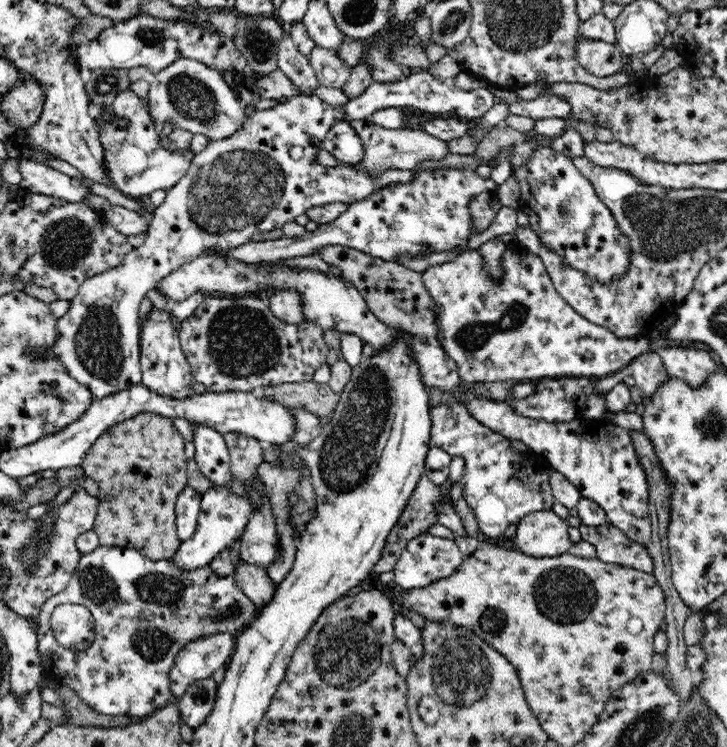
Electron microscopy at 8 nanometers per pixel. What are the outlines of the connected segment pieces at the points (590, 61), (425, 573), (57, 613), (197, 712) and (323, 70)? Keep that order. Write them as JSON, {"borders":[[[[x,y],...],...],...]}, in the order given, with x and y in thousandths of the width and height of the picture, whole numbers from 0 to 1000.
{"borders":[[[[795,48],[795,82],[812,99],[821,103],[856,98],[856,71],[846,58],[829,54],[806,54]]],[[[591,714],[572,716],[554,734],[553,743],[542,760],[545,782],[553,788],[580,787],[604,774],[613,774],[637,755],[640,743],[624,722],[597,718]]],[[[88,807],[70,822],[77,857],[95,871],[116,871],[131,859],[132,838],[127,818],[116,810]]],[[[293,906],[261,914],[253,929],[242,937],[249,965],[267,977],[278,972],[296,945],[297,932],[298,916]]],[[[435,62],[424,79],[436,99],[440,112],[451,118],[469,116],[480,107],[486,90],[481,90],[473,79],[465,76],[465,71]]]]}

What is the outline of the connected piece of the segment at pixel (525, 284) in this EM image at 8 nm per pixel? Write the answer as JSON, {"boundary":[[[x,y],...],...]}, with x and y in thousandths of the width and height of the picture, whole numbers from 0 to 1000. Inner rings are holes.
{"boundary":[[[702,323],[696,328],[693,337],[686,340],[686,373],[677,373],[671,368],[669,347],[663,344],[660,333],[638,336],[620,349],[590,356],[579,364],[583,383],[598,407],[604,439],[601,459],[629,487],[631,502],[640,513],[847,503],[861,487],[893,466],[893,451],[853,455],[834,439],[809,431],[769,395],[743,343],[713,323]]]}

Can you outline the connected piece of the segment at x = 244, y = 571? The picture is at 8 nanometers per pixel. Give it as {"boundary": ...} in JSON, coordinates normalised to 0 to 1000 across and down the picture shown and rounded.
{"boundary":[[[329,747],[319,770],[326,786],[344,803],[348,803],[355,814],[371,806],[381,783],[371,776],[366,762],[344,756]]]}

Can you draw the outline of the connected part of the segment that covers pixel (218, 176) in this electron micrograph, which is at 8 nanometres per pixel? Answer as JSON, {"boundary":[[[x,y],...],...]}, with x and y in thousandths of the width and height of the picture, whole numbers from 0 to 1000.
{"boundary":[[[580,94],[578,98],[572,99],[561,99],[556,102],[550,108],[545,108],[543,111],[512,111],[508,118],[488,134],[479,135],[476,139],[468,142],[459,142],[451,135],[442,134],[437,129],[418,129],[410,127],[400,130],[393,135],[382,135],[374,143],[360,147],[360,149],[349,149],[341,161],[336,165],[336,169],[322,179],[322,182],[315,182],[311,187],[297,187],[297,190],[287,190],[283,197],[268,206],[263,214],[260,226],[257,232],[250,237],[250,241],[245,242],[245,246],[241,246],[234,254],[228,254],[228,262],[226,270],[215,277],[213,282],[206,286],[208,288],[208,299],[205,308],[201,313],[201,319],[194,329],[188,332],[183,332],[173,343],[168,347],[168,351],[158,356],[157,359],[150,359],[143,364],[131,367],[129,369],[124,369],[122,373],[116,375],[105,392],[105,396],[98,402],[96,412],[94,418],[85,423],[85,426],[80,427],[80,461],[77,461],[77,469],[72,471],[72,475],[80,477],[80,479],[88,486],[88,491],[91,491],[91,497],[96,499],[110,514],[120,517],[122,523],[127,526],[128,535],[136,535],[140,533],[146,533],[146,530],[154,530],[154,527],[160,525],[168,525],[168,522],[173,522],[173,519],[179,519],[179,517],[184,517],[184,514],[193,514],[195,494],[191,483],[191,471],[193,471],[193,434],[190,434],[190,408],[202,388],[206,386],[215,386],[219,378],[228,372],[235,364],[239,364],[242,359],[248,359],[250,353],[256,353],[268,345],[272,345],[281,337],[286,335],[298,335],[298,337],[314,336],[316,333],[327,332],[327,329],[333,329],[334,327],[343,325],[345,323],[345,317],[352,311],[374,311],[376,308],[388,305],[389,300],[393,297],[399,297],[407,292],[407,289],[413,289],[413,286],[418,286],[418,282],[422,282],[425,278],[436,277],[437,274],[444,274],[448,272],[458,270],[476,270],[479,273],[502,266],[503,262],[510,261],[510,257],[514,253],[527,250],[528,248],[536,245],[549,245],[553,242],[560,242],[567,238],[567,229],[564,228],[534,228],[534,230],[528,230],[523,238],[516,238],[516,236],[508,236],[505,230],[491,230],[481,221],[466,221],[462,226],[448,225],[443,222],[436,213],[436,206],[439,205],[439,199],[444,195],[444,187],[447,186],[448,179],[457,173],[459,166],[477,166],[484,161],[499,161],[508,158],[514,150],[519,147],[525,147],[536,143],[569,143],[575,145],[580,150],[590,151],[593,157],[611,157],[611,158],[627,158],[630,162],[642,163],[645,166],[651,165],[655,159],[659,159],[662,155],[666,155],[674,145],[680,141],[680,130],[677,130],[677,124],[671,124],[671,122],[660,120],[660,122],[633,122],[630,118],[618,112],[618,110],[607,110],[600,107],[593,99],[589,99],[585,94]]]}

